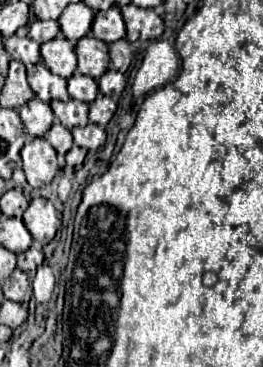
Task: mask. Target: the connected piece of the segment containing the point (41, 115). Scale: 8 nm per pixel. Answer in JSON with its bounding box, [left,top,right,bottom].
[20,97,54,137]

